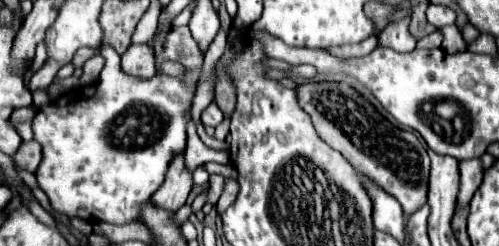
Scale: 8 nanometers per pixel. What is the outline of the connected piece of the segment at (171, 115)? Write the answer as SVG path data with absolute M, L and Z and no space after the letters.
M104 45L100 55L106 59L102 69L102 87L98 79L96 83L76 87L38 109L32 121L34 141L42 145L42 161L36 171L36 179L40 189L48 195L54 211L66 217L82 217L86 221L128 225L140 219L142 207L164 183L174 157L186 151L186 115L192 107L202 67L188 69L182 77L158 73L150 79L142 79L124 73L120 67L120 55L110 47Z

